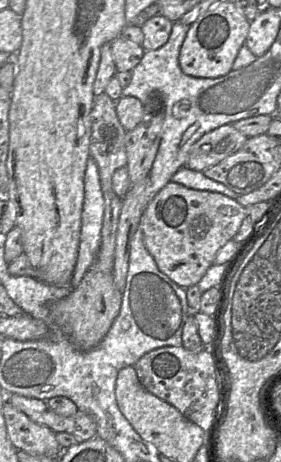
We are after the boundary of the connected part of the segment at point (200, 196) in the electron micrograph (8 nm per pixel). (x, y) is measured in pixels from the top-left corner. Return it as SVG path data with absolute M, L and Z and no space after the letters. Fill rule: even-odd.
M170 181L150 200L138 229L158 269L178 286L187 289L204 277L218 251L234 238L245 216L245 207L235 199Z

